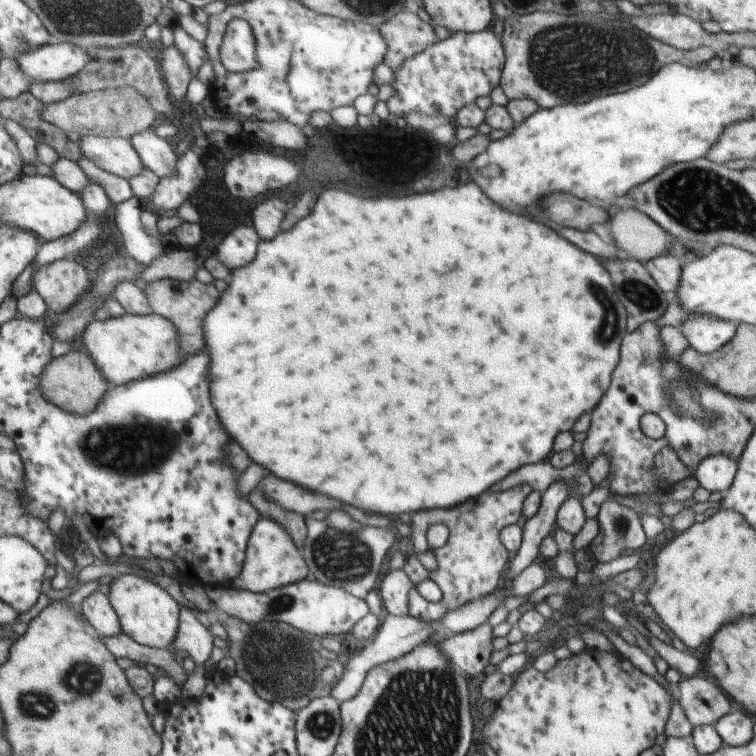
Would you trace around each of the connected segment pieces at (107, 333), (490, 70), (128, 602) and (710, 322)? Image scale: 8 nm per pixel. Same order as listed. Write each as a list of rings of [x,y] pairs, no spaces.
[[[126,314],[110,320],[104,320],[102,316],[94,324],[90,324],[81,343],[81,346],[94,356],[104,376],[116,386],[132,384],[136,380],[170,372],[182,366],[186,360],[182,350],[180,328],[172,320],[156,314],[146,316]]]
[[[490,26],[482,32],[455,32],[446,40],[430,44],[424,52],[406,58],[398,70],[393,70],[391,86],[396,94],[386,102],[389,114],[400,121],[410,112],[452,120],[462,107],[476,102],[480,96],[488,96],[501,84],[506,63],[504,36],[500,38],[492,31]]]
[[[122,574],[111,583],[109,595],[116,612],[120,614],[124,633],[138,640],[140,644],[162,650],[172,649],[180,632],[180,612],[183,606],[178,604],[178,600],[168,590],[142,576]]]
[[[710,314],[686,316],[681,325],[682,332],[690,348],[702,354],[711,353],[730,342],[736,334],[738,322],[728,322]]]

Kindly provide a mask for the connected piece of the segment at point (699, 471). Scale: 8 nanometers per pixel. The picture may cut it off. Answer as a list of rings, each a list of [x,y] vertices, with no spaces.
[[[716,454],[704,459],[696,467],[695,477],[700,487],[708,492],[720,492],[723,495],[732,486],[732,481],[737,472],[737,460],[726,456],[726,454]]]

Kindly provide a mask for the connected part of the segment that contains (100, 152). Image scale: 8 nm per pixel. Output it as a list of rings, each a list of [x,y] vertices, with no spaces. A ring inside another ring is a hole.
[[[85,135],[82,150],[98,167],[128,181],[146,174],[149,170],[132,139]]]

